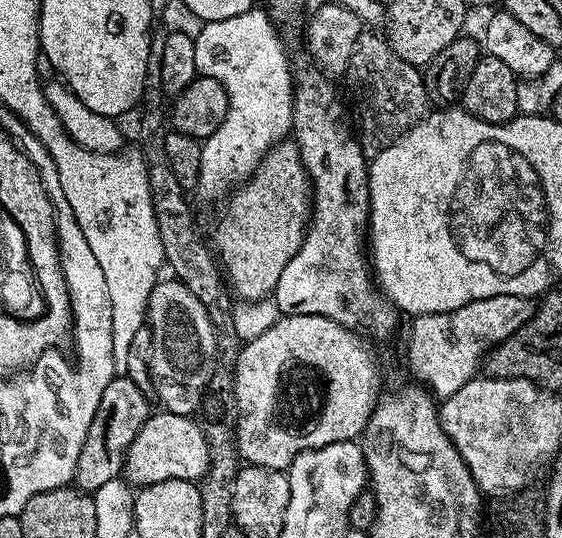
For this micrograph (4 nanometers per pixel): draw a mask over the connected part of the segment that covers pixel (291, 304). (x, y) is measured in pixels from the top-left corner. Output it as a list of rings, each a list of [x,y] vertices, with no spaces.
[[[297,68],[294,73],[290,137],[298,147],[304,170],[308,172],[308,180],[312,182],[312,212],[304,230],[302,247],[298,247],[298,255],[294,255],[290,263],[286,263],[286,271],[282,271],[276,284],[276,307],[285,317],[322,315],[326,319],[334,319],[334,323],[360,334],[365,339],[388,337],[396,329],[398,310],[378,292],[370,276],[370,261],[366,256],[369,162],[360,152],[360,142],[356,140],[353,126],[346,116],[345,102],[342,97],[340,102],[340,97],[332,86],[335,84],[319,69],[307,68]]]

